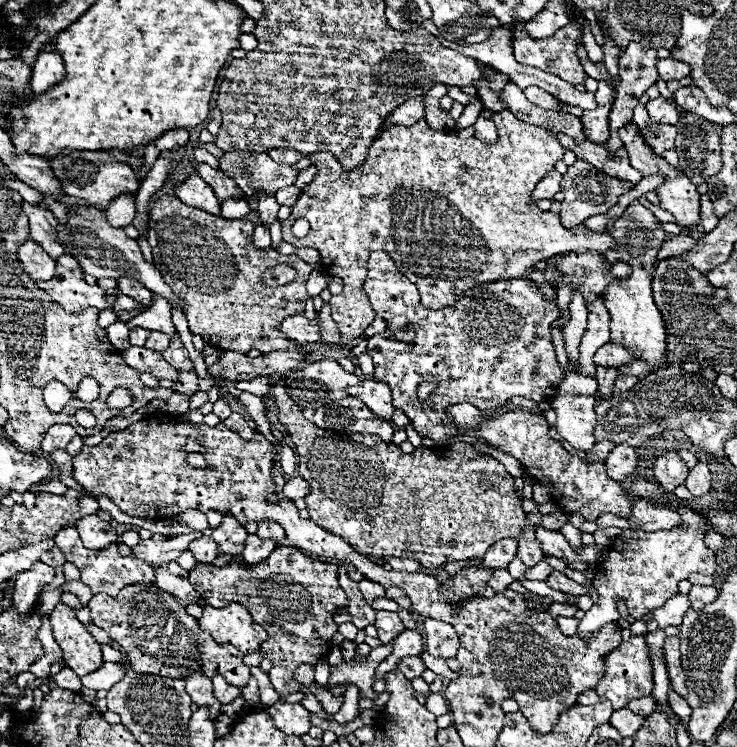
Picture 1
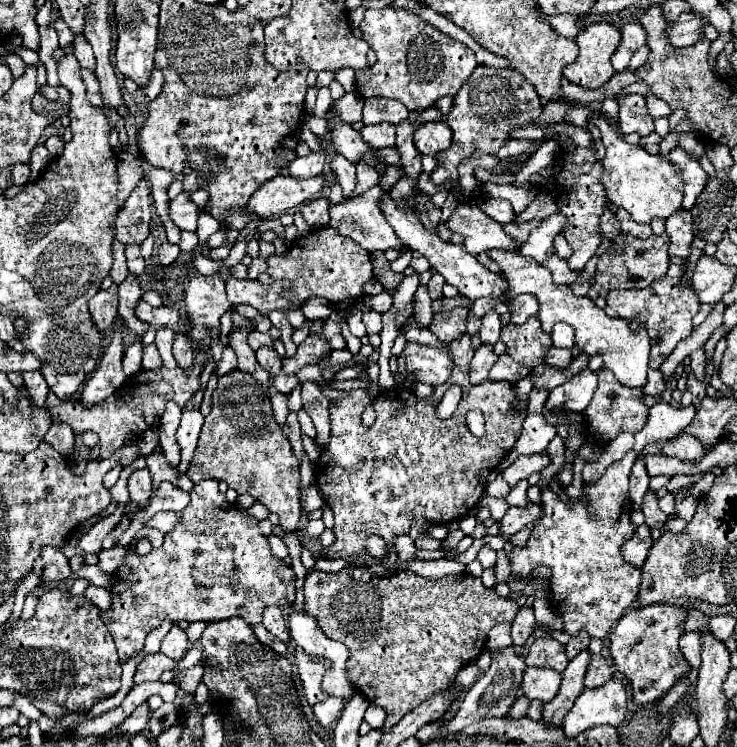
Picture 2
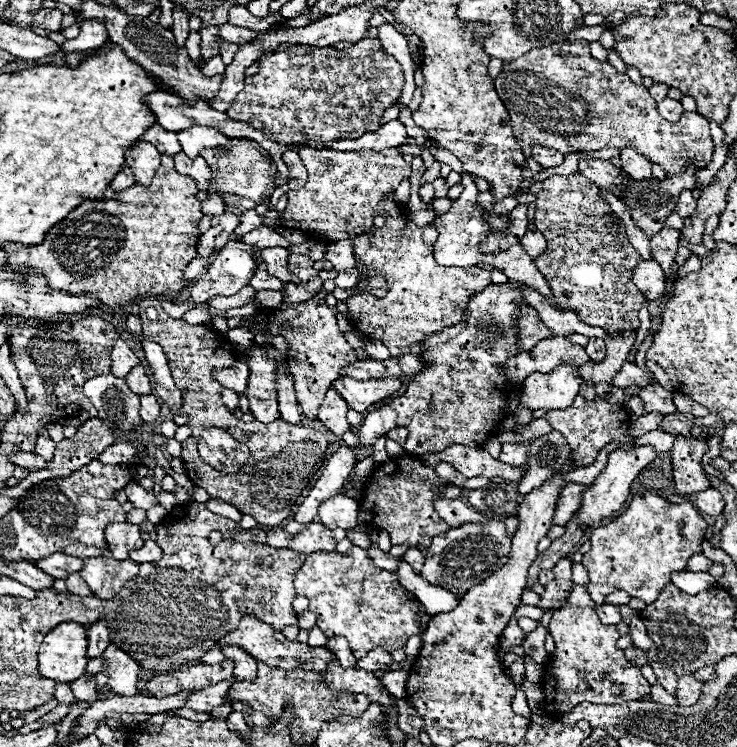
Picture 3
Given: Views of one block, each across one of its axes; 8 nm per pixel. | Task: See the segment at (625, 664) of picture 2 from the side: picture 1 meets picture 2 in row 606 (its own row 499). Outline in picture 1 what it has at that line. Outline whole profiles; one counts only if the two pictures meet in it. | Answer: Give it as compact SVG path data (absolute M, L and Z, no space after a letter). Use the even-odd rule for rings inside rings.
M638 478L628 488L632 496L642 498L656 506L670 506L672 510L678 510L682 516L682 524L672 530L658 530L658 532L638 532L638 530L624 530L620 536L616 536L610 544L608 556L596 566L598 574L594 580L598 580L598 602L586 612L586 616L578 624L578 632L586 638L588 634L594 634L602 628L606 622L616 622L620 618L616 600L608 598L620 598L626 602L630 616L640 620L644 614L660 608L668 598L678 594L678 582L686 580L692 572L708 574L712 576L716 572L716 560L714 552L704 546L704 526L702 514L698 510L690 508L684 500L674 498L672 492L662 490L660 486L648 482L646 478Z

